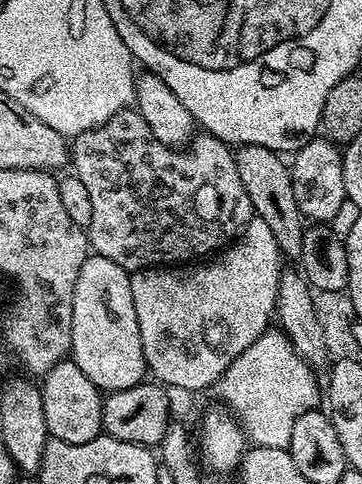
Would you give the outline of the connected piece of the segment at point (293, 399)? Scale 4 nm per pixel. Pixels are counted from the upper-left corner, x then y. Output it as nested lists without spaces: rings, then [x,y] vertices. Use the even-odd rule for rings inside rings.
[[[267,330],[224,370],[216,393],[231,408],[233,419],[238,421],[251,445],[289,449],[296,418],[320,404],[320,380],[318,384],[314,372],[315,369],[296,354],[292,342],[281,330]]]

